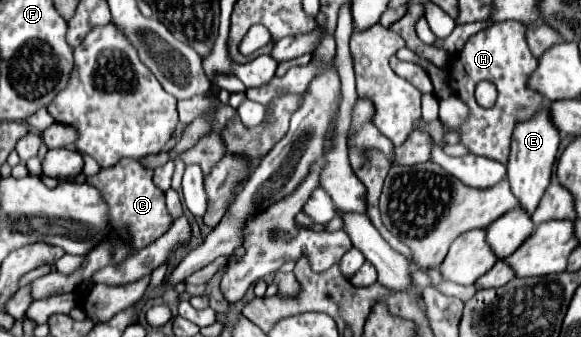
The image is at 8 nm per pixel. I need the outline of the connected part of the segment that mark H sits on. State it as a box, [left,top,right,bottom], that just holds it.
[443,20,543,164]

